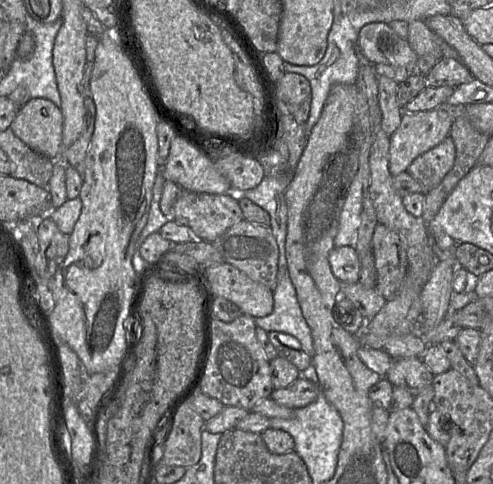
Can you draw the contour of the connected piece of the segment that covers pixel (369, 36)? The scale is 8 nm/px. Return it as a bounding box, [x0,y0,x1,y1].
[358,23,418,71]

